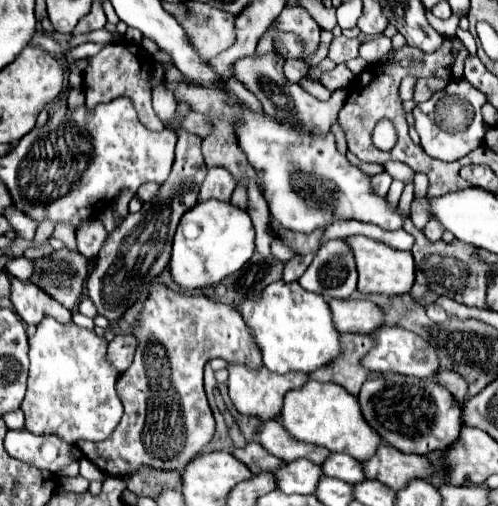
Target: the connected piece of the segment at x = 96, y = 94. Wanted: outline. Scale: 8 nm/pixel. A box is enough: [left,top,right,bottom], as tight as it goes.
[84,40,164,132]

